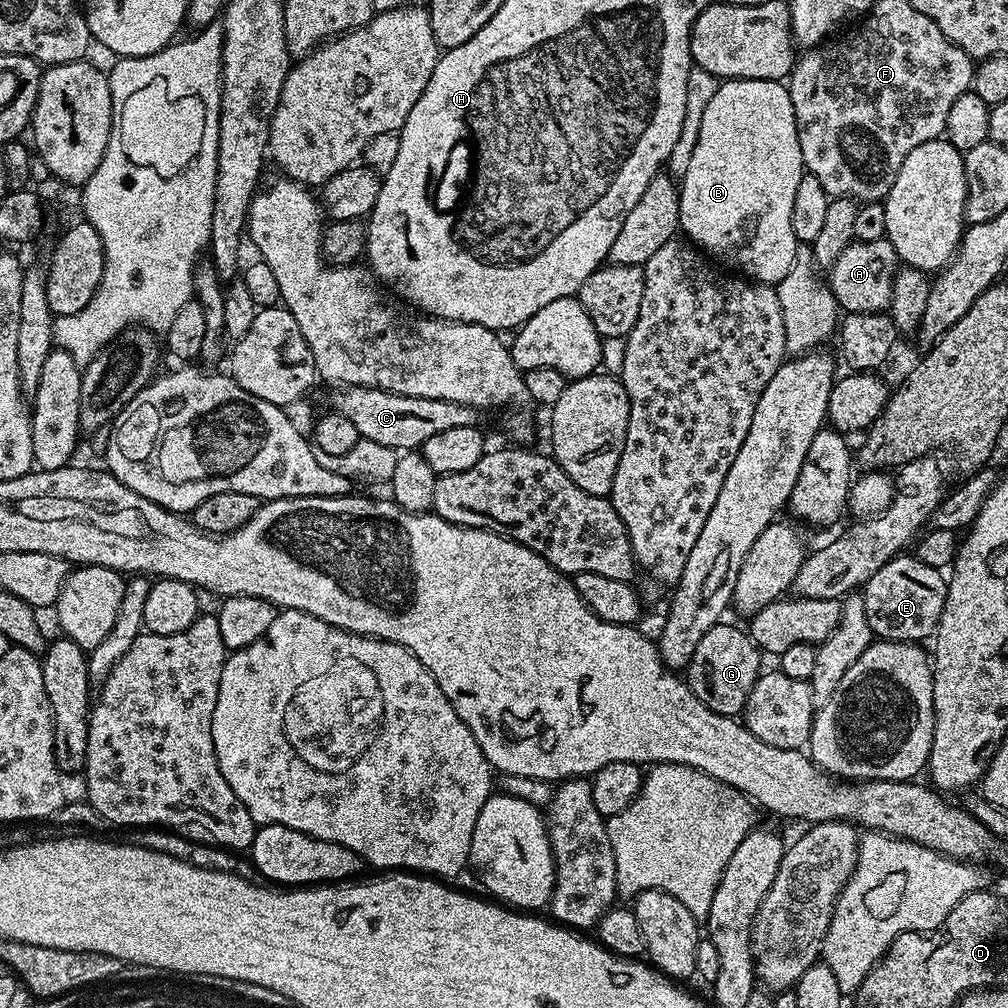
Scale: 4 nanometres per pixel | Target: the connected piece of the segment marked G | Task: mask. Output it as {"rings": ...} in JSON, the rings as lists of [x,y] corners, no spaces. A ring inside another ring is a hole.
{"rings":[[[721,622],[706,630],[706,635],[702,637],[702,642],[698,642],[688,663],[686,683],[698,702],[702,702],[719,716],[739,717],[754,690],[754,682],[761,674],[762,652],[745,629],[743,632],[728,623]]]}

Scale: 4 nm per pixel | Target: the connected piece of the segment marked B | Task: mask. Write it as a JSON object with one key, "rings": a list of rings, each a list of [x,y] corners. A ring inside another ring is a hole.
{"rings":[[[725,79],[720,85],[718,94],[710,98],[706,111],[702,113],[702,126],[698,130],[698,146],[694,146],[694,155],[690,157],[690,166],[686,166],[686,174],[679,181],[680,189],[680,227],[679,231],[697,249],[703,250],[709,257],[717,261],[725,260],[733,264],[737,273],[743,274],[747,279],[758,284],[779,284],[786,274],[790,274],[790,266],[794,266],[794,254],[798,247],[798,241],[794,234],[792,215],[794,214],[794,193],[798,191],[798,182],[806,175],[802,150],[798,146],[798,126],[794,106],[790,102],[790,94],[787,87],[779,80],[730,80]]]}

